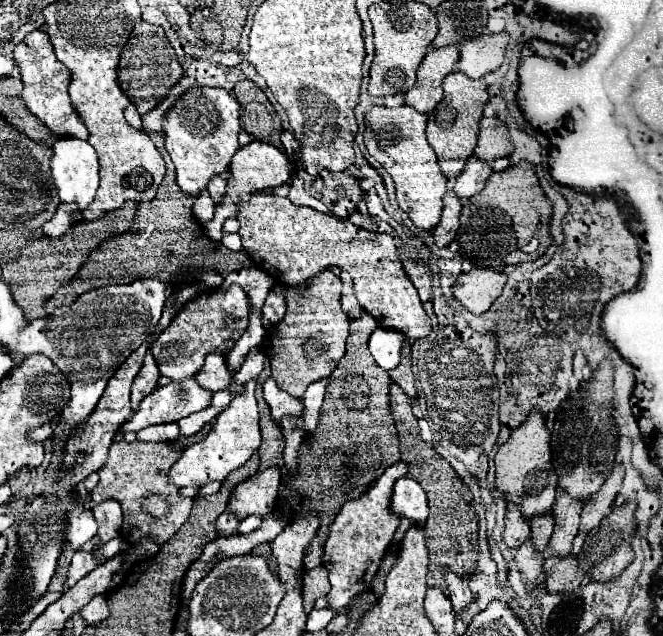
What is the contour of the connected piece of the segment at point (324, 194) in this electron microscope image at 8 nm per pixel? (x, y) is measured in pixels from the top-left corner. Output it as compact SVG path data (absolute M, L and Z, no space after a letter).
M317 167L317 177L311 183L305 183L305 191L319 199L335 217L349 217L361 209L363 189L361 181L349 173L333 173L325 167Z

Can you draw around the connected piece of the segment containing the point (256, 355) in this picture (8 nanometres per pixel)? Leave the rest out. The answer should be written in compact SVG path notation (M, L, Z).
M261 347L257 349L251 349L249 355L245 357L241 369L233 375L235 377L235 383L247 383L249 379L257 377L261 371L263 371L263 361L265 361L265 353Z

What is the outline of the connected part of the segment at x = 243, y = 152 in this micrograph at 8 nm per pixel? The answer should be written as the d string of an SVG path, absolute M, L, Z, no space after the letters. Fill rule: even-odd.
M251 141L249 145L241 147L233 159L231 159L231 165L229 165L229 171L231 171L231 179L227 181L227 195L223 197L223 201L215 207L215 217L213 217L213 223L217 225L223 225L223 221L227 217L235 217L237 209L235 209L235 201L243 195L243 193L259 193L263 189L271 189L277 186L287 183L289 175L293 173L293 165L287 157L287 153L283 149L277 149L269 143L257 143L257 141Z

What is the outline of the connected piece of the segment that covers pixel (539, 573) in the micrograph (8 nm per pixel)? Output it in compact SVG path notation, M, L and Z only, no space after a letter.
M523 543L517 553L515 553L515 563L521 571L521 575L527 581L527 587L533 589L537 585L541 585L545 581L545 573L543 573L543 563L545 563L545 555L539 553L535 547L531 547L533 543Z

